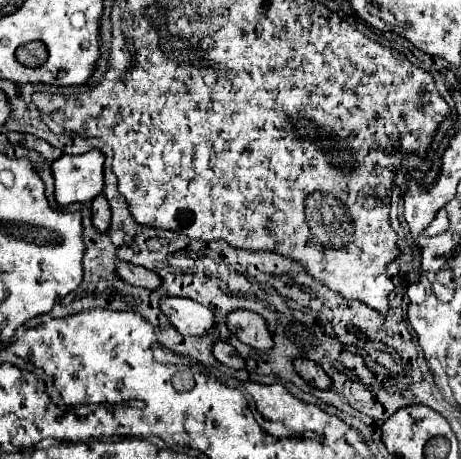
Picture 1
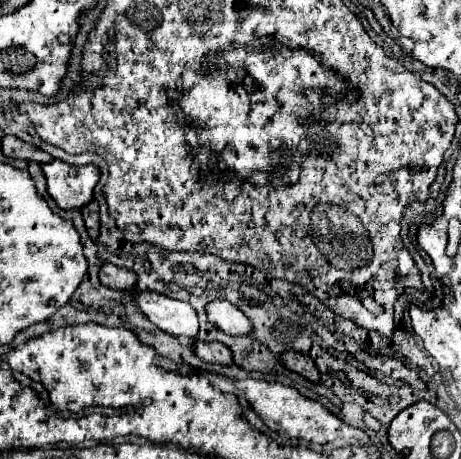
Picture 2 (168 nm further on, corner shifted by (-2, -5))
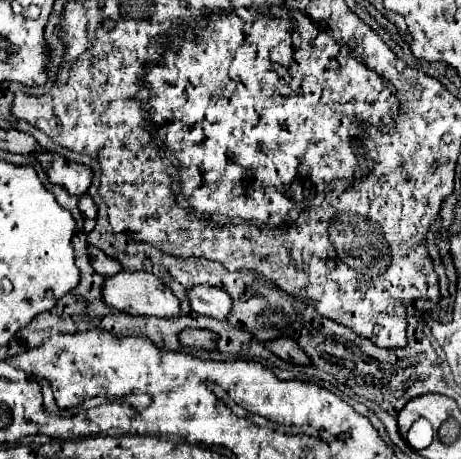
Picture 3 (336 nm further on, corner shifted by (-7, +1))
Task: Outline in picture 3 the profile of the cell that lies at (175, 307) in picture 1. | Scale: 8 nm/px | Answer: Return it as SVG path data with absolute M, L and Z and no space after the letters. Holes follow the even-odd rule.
M118 272L116 276L104 278L102 284L102 302L110 308L116 308L124 314L130 316L158 316L158 318L174 318L178 316L178 306L180 302L176 300L176 296L172 294L172 290L154 274L150 272Z

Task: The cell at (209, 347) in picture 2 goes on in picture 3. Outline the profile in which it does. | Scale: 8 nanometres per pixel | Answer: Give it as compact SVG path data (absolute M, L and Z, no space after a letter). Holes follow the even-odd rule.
M186 328L178 334L182 346L196 346L204 350L214 350L218 336L210 330L198 330L198 328Z

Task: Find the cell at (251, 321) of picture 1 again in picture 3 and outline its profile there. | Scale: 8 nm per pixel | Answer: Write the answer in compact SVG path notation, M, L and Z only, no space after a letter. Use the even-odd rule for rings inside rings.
M210 284L192 286L188 290L188 300L190 300L190 306L196 314L210 316L216 320L226 318L230 312L230 306L232 306L230 296L226 292L222 292L220 288L210 286Z

